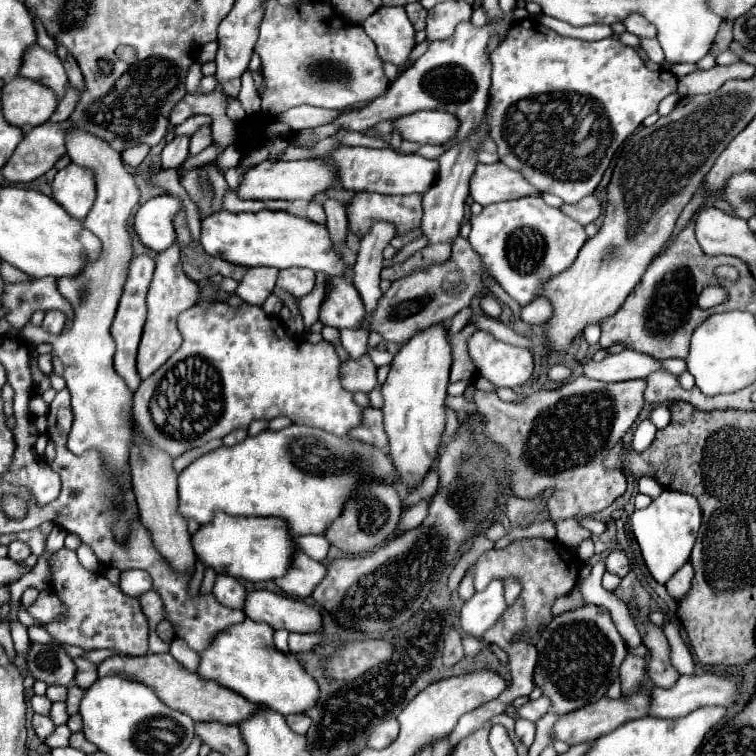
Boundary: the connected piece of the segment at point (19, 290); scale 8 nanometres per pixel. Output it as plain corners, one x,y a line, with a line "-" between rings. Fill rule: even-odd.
38,278
32,282
20,282
20,284
6,284
6,292
2,298
2,306
8,308
6,320
16,330
22,330
22,326
30,320
32,312
36,310
60,310
66,314
64,330
72,326
74,312
70,308
70,302
58,292
54,278

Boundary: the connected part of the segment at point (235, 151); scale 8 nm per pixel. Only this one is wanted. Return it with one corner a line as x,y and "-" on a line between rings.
232,144
232,146
228,146
228,148
222,152
222,156
216,160
216,164
218,164
220,168
232,168
232,166
238,164
238,156
242,156
242,154
240,154
240,148

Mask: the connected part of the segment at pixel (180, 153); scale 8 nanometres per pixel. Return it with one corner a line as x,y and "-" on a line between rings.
176,136
162,150
162,168
180,168
188,158
190,136

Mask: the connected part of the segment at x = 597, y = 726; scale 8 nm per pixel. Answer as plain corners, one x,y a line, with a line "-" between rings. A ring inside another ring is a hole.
638,690
638,696
632,696
630,700
626,700
626,698
618,698
618,700
602,698
602,700
594,702
594,704
588,704
586,708
580,708
578,712
570,712
566,716
560,716
558,722
552,728
552,740
562,740
562,742
566,742
570,746
584,744
584,742
590,744
596,738
612,732
614,728
618,728
626,720
646,716
646,704
648,704
648,692
646,690

